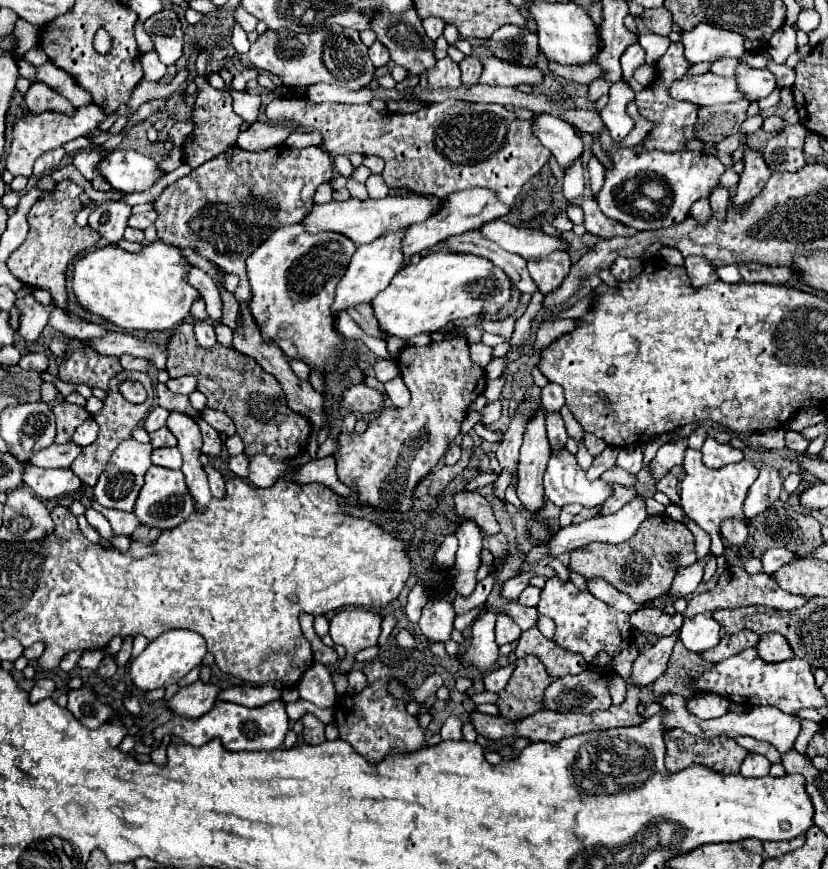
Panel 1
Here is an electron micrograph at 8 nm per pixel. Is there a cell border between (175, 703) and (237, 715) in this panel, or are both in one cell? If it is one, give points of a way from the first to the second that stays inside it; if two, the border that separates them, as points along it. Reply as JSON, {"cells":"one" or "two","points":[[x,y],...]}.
{"cells":"two","points":[[176,716],[186,718],[202,717],[204,714],[206,714],[206,712],[210,712],[210,710],[214,708],[214,704],[217,704],[219,701]]}

